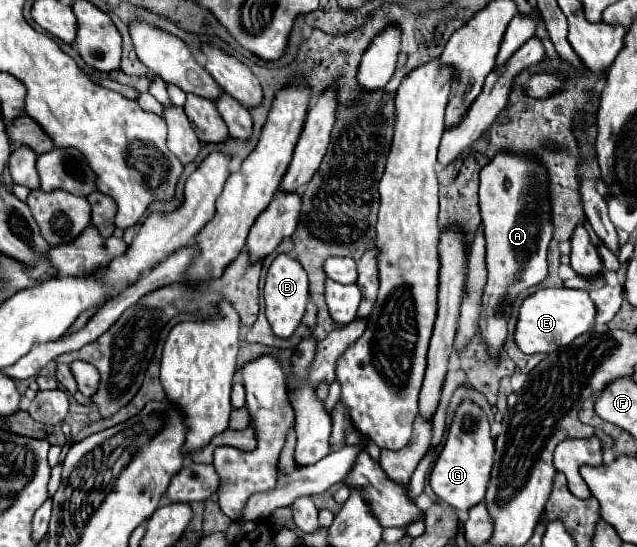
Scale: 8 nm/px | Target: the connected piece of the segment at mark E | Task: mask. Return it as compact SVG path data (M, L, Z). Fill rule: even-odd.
M542 288L522 300L518 310L518 322L514 342L524 354L546 354L560 346L566 346L580 334L592 330L596 306L586 290L570 288Z

